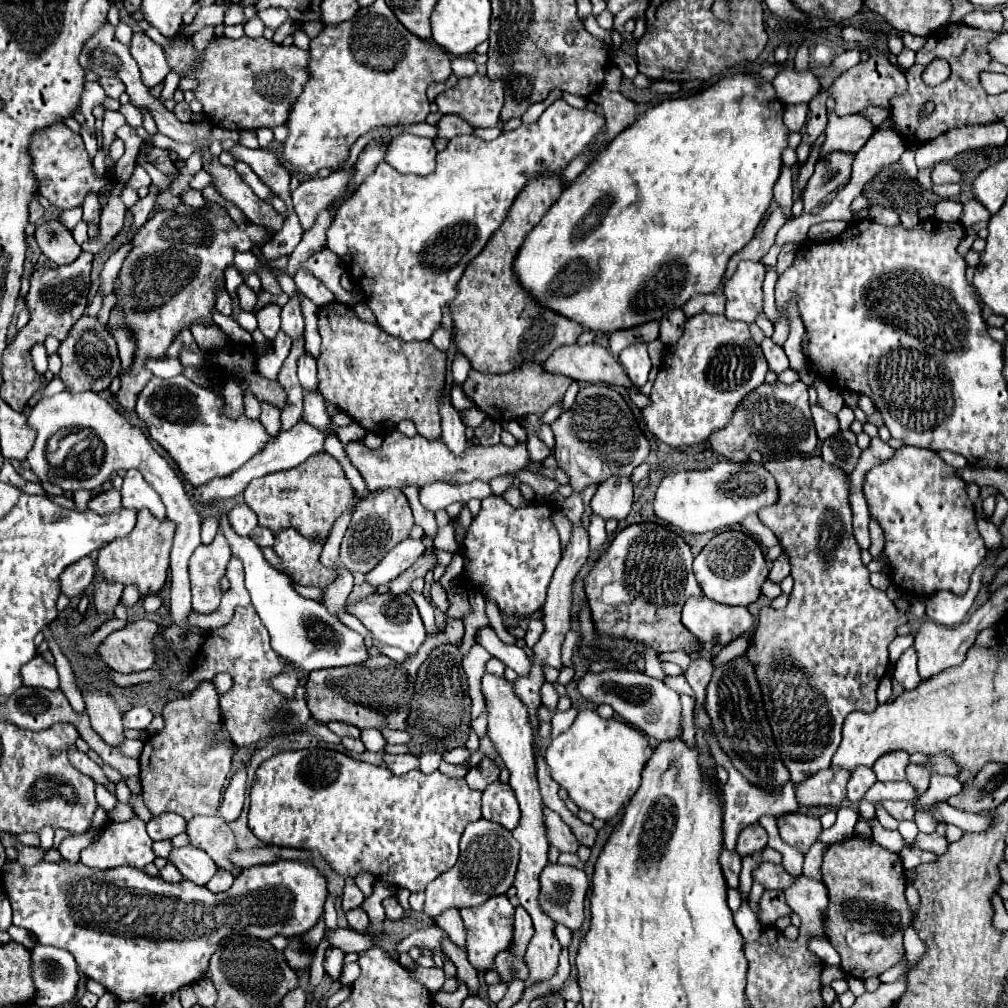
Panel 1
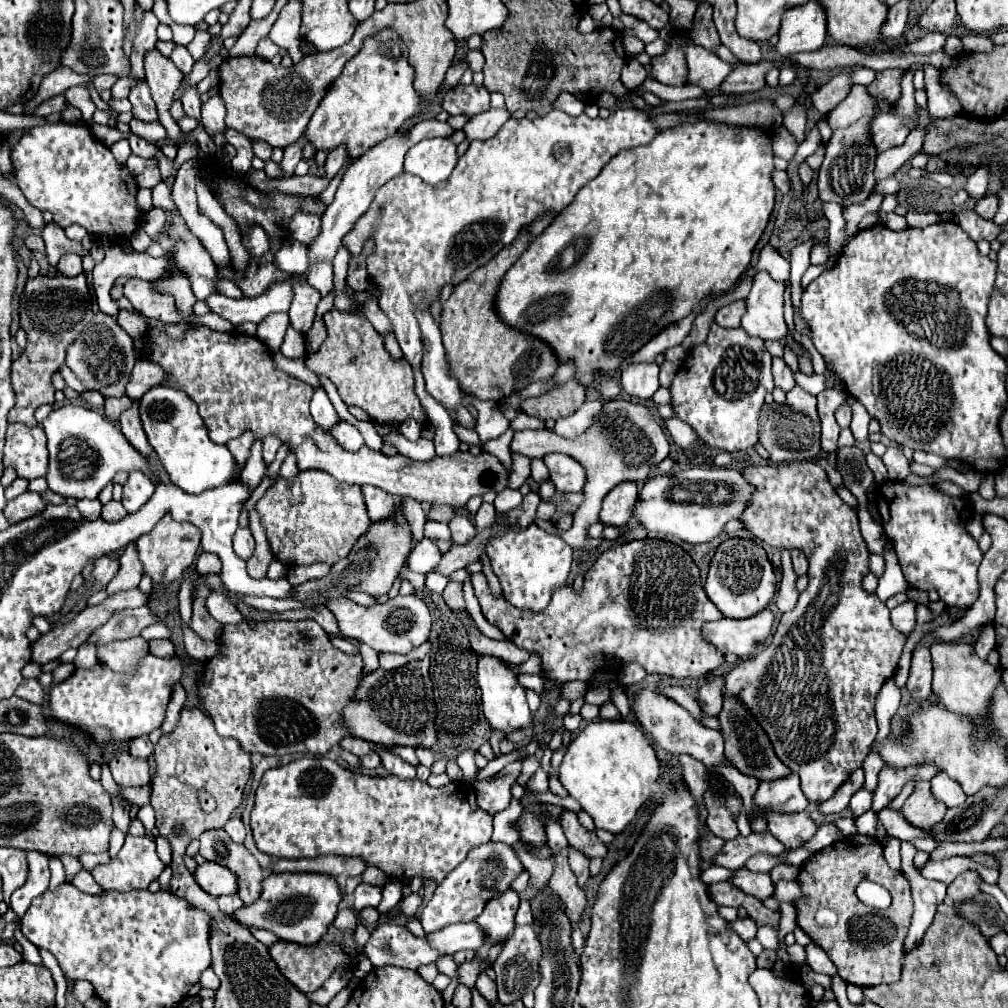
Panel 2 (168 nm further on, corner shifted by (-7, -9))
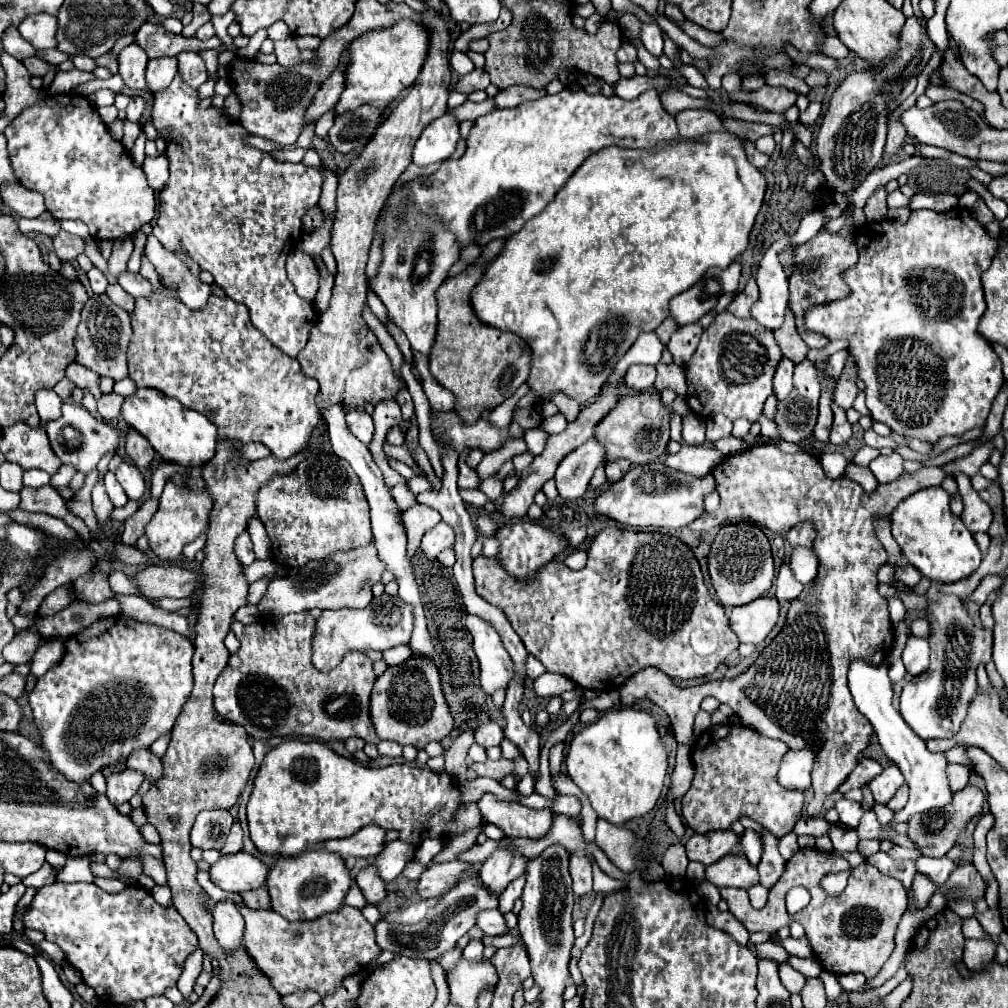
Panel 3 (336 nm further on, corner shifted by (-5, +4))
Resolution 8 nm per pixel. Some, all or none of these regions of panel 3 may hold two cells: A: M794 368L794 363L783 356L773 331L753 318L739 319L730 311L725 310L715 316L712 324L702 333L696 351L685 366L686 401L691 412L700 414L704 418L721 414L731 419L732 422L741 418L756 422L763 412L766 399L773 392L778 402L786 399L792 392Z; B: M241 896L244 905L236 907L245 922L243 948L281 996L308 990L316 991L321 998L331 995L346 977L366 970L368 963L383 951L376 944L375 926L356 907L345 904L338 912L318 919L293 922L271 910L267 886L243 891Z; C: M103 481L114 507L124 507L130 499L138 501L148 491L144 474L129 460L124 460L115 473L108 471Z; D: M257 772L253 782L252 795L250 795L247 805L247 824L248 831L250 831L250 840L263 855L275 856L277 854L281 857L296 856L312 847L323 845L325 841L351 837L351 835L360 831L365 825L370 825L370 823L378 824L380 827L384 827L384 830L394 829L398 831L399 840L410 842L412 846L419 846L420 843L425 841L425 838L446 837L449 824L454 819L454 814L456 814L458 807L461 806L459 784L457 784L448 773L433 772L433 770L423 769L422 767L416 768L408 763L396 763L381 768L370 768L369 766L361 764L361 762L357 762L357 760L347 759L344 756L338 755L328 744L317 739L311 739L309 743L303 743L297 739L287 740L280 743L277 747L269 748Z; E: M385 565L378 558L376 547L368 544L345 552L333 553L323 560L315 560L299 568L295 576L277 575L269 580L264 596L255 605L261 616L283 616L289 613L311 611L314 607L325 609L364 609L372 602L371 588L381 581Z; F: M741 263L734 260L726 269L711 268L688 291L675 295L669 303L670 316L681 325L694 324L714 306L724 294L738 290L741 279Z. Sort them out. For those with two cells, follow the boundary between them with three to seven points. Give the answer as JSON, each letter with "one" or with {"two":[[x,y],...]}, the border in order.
{"A":{"two":[[782,355],[773,374],[773,391]]},"B":{"two":[[243,905],[250,908],[270,910]]},"C":{"two":[[115,473],[114,476],[117,482],[129,499]]},"D":"one","E":"one","F":"one"}

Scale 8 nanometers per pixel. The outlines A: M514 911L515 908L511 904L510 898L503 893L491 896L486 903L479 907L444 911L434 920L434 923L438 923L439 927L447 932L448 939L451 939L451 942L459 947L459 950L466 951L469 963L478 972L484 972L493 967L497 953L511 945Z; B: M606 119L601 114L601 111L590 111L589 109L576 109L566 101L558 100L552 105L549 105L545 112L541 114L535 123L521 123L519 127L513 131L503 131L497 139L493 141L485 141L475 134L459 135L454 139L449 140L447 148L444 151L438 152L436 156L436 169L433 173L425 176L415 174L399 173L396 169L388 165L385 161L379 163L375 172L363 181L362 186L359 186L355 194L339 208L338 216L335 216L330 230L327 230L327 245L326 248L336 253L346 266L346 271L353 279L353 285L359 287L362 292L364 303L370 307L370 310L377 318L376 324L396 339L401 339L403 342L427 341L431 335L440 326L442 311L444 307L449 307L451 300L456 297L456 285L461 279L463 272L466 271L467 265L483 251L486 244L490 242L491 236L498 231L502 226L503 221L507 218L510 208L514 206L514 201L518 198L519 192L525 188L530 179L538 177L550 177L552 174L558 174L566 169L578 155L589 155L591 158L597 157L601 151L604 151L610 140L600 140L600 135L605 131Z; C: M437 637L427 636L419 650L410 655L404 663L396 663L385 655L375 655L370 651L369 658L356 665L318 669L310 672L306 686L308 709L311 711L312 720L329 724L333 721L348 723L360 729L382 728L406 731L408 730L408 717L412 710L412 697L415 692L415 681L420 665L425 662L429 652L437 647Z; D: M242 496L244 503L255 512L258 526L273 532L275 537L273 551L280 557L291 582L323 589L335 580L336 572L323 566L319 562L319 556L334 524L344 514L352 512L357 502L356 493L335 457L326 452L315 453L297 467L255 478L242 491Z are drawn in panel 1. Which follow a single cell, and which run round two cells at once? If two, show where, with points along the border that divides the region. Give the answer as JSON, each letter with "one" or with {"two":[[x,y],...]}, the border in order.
{"A":{"two":[[460,910],[459,914],[465,930],[466,950]]},"B":"one","C":"one","D":{"two":[[274,534],[287,527],[293,527],[304,536],[322,544]]}}

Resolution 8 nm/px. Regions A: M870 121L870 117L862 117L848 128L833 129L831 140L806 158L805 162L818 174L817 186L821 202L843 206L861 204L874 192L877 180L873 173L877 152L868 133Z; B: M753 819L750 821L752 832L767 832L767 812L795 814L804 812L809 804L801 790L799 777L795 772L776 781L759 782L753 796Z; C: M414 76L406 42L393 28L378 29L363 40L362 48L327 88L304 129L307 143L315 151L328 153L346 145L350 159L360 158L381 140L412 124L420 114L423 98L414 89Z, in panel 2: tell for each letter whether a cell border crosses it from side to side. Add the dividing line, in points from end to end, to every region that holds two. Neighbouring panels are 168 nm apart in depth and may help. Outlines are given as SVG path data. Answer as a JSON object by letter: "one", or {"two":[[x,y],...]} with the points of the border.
{"A":{"two":[[825,145],[825,156],[818,172]]},"B":"one","C":"one"}

